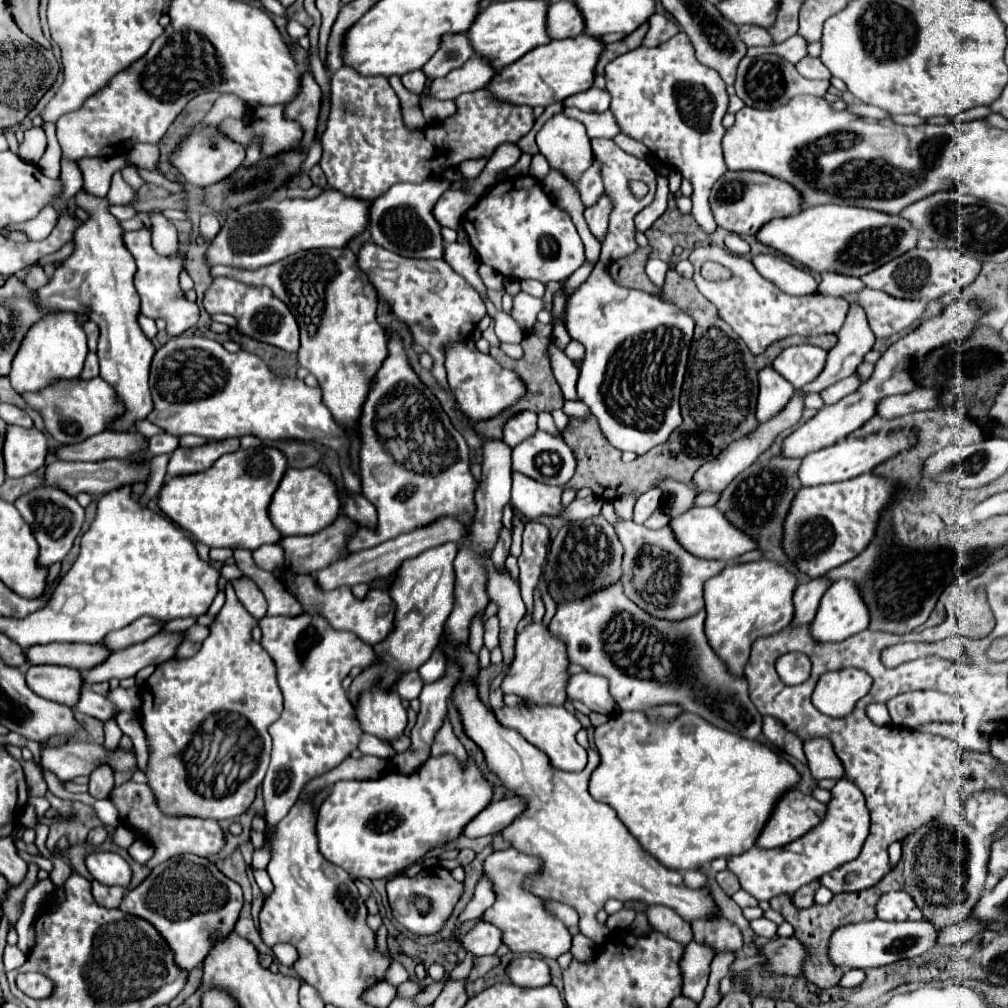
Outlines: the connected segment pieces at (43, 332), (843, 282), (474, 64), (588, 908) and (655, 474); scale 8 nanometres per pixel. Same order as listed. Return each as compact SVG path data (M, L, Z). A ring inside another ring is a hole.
M56 313L40 319L34 323L26 335L26 339L20 345L20 351L14 357L12 371L10 371L10 381L16 393L24 395L28 391L38 393L56 381L66 381L66 379L76 379L82 373L86 355L88 355L88 345L86 345L86 335L82 331L82 321L88 321L86 315L78 313Z
M822 273L822 281L818 285L818 291L824 295L834 295L834 297L842 297L846 293L852 291L860 291L864 289L862 281L858 277L850 277L850 275L836 275L836 273Z
M474 55L464 63L464 67L450 71L450 75L442 79L434 79L430 95L436 99L456 99L462 93L486 87L496 73L498 71L492 67L488 59Z
M462 645L458 659L462 659L462 679L454 689L454 699L460 709L464 729L468 737L484 751L488 767L498 775L504 787L514 791L518 797L524 797L528 803L524 815L506 827L502 835L512 843L514 849L526 855L542 857L542 873L530 877L526 883L534 895L574 907L579 915L580 933L596 945L605 943L611 933L606 925L596 919L596 914L608 899L666 905L678 911L684 921L708 919L718 913L718 907L706 889L688 889L678 871L664 867L650 853L646 853L620 823L618 815L606 803L596 801L588 793L590 773L600 761L597 751L590 747L587 749L588 762L580 773L554 769L542 751L530 745L518 731L502 727L494 713L478 699L478 693L474 691L478 657L466 645Z
M674 269L668 271L666 275L666 283L662 289L662 295L666 295L666 299L670 303L676 303L682 311L694 315L696 319L696 331L694 331L694 339L692 339L692 347L690 347L690 357L688 357L688 373L684 377L684 385L682 385L682 395L680 395L680 409L682 409L682 425L678 429L674 429L674 433L670 435L670 439L658 447L654 447L650 453L646 453L644 457L638 457L632 463L624 463L620 459L620 451L614 449L612 445L608 445L608 441L602 441L602 433L596 421L570 421L570 427L566 429L566 435L562 435L566 439L566 443L572 447L574 457L578 459L578 467L574 477L570 479L570 483L566 487L588 487L594 491L594 495L598 495L600 499L616 499L620 495L624 495L626 491L638 491L644 493L646 489L652 489L656 479L660 477L672 477L676 481L682 483L690 483L694 471L698 471L698 467L702 467L702 463L708 463L710 459L718 457L718 453L732 441L740 439L742 435L750 433L756 429L758 421L754 417L756 413L756 397L758 397L758 381L756 377L756 369L760 369L756 365L756 357L754 355L736 355L730 353L730 327L724 325L724 319L718 315L718 309L696 289L692 279L682 279L682 275L678 275Z

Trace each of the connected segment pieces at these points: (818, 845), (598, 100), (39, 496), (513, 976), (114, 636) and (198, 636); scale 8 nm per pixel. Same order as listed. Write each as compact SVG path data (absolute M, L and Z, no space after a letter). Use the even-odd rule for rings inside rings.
M840 779L832 789L832 801L824 821L802 839L788 843L778 849L752 847L746 853L728 857L728 869L738 877L744 891L754 895L758 901L770 901L782 893L794 893L802 885L820 879L832 869L856 859L870 833L870 813L864 803L862 791L850 781Z
M592 87L588 91L582 91L578 95L568 97L562 105L564 107L578 107L578 109L590 111L590 113L600 113L600 111L606 111L610 107L610 93Z
M36 487L28 495L22 495L14 505L20 511L20 515L24 517L24 521L34 531L34 537L40 547L38 565L50 567L50 565L62 561L66 557L66 553L70 551L70 547L84 523L84 509L78 505L78 501L70 495L66 495L64 491L58 491L56 487Z
M518 957L514 959L506 975L512 983L522 985L522 987L544 987L550 983L550 969L542 959L532 959L532 957Z
M140 617L134 623L130 623L128 627L120 629L120 631L112 631L102 643L108 645L110 649L120 651L120 649L130 647L134 643L142 643L142 641L150 639L152 635L160 633L162 627L164 627L164 623L154 617Z
M195 624L185 631L184 640L192 641L194 643L202 643L208 635L209 629L207 627Z

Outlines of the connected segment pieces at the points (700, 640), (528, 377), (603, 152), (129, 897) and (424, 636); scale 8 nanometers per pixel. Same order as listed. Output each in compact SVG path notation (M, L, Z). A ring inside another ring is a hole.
M612 585L604 591L598 591L596 595L590 595L584 601L562 603L550 621L550 631L554 637L566 641L570 663L578 663L588 673L608 679L610 695L618 703L620 711L646 711L658 705L680 705L684 711L700 715L702 719L724 731L736 733L746 739L756 739L762 729L762 715L756 711L754 703L748 697L746 679L730 675L730 671L726 671L726 665L718 659L718 655L714 655L714 649L710 647L702 629L704 619L704 611L698 611L698 615L686 617L678 623L654 619L624 595L622 585Z
M534 323L532 331L524 337L522 345L524 345L524 357L522 359L510 359L500 347L492 347L490 349L490 355L502 365L502 367L508 367L512 371L516 371L522 381L528 385L528 393L526 393L526 399L520 399L520 411L534 411L534 413L540 413L540 411L548 411L552 413L554 409L562 409L564 405L564 397L562 397L562 391L554 379L554 373L552 373L552 367L550 367L550 355L548 355L548 347L552 343L552 325L544 325L544 323Z
M592 139L592 153L594 159L602 163L602 183L604 183L604 193L610 197L612 201L612 213L610 213L610 229L608 235L602 243L602 253L600 253L600 261L602 263L610 263L614 259L626 257L630 253L634 253L638 249L636 241L634 241L634 217L636 213L640 213L646 205L650 205L654 201L654 193L656 193L656 173L652 169L652 165L644 159L638 159L626 151L622 151L620 147L616 147L616 143L612 139ZM632 179L644 181L648 185L648 195L644 199L634 199L634 195L628 189L628 183Z
M176 855L176 857L168 859L166 863L154 867L152 873L144 879L144 883L140 883L136 889L132 889L124 895L122 905L120 905L122 913L128 913L128 915L134 915L134 917L140 917L140 919L146 919L152 923L152 927L162 935L166 945L174 951L174 959L176 959L178 967L182 967L182 971L190 971L202 963L202 959L208 955L208 951L212 947L210 933L214 929L218 929L220 933L234 929L240 909L242 909L240 885L234 883L232 879L228 879L226 875L222 875L212 861L198 857L198 855Z
M444 543L444 545L432 547L414 559L406 559L402 567L396 571L394 585L388 591L396 603L396 623L394 623L396 629L388 635L388 639L374 645L374 651L380 657L378 667L364 669L352 681L348 689L348 697L352 703L362 691L374 687L374 681L390 689L402 673L408 673L424 665L434 653L434 649L440 645L444 623L454 609L454 565L452 561L458 553L458 547L460 547L458 543Z

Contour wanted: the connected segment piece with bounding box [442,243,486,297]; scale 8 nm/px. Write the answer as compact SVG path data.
M450 243L444 247L444 257L442 257L454 271L458 271L482 297L486 295L486 287L476 273L480 259L476 251L470 245L460 245L460 243Z

